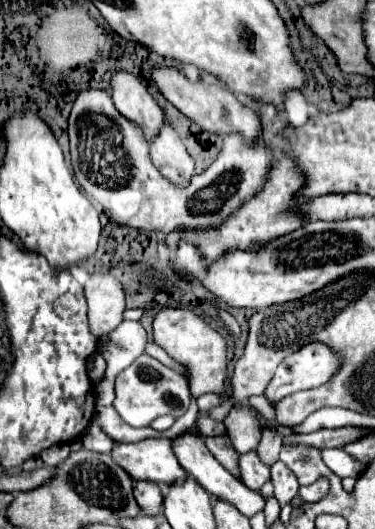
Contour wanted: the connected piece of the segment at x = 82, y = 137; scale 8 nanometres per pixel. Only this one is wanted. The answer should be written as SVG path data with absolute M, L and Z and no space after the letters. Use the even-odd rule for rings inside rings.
M87 88L77 94L69 116L69 138L71 138L71 162L79 186L93 196L115 222L169 234L173 230L205 230L227 220L247 198L255 196L265 180L269 166L273 164L275 144L273 128L265 118L265 104L249 100L261 120L263 136L255 144L245 142L241 136L227 136L217 160L207 168L207 172L193 176L185 188L173 186L161 176L149 158L149 146L141 136L141 130L131 120L125 120L113 106L113 100L103 88ZM257 164L269 164L267 170L257 170Z

